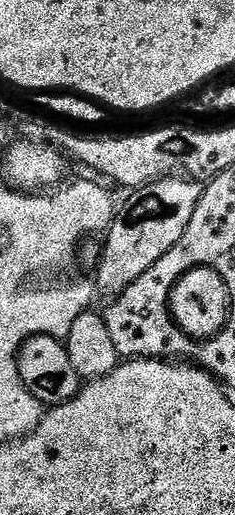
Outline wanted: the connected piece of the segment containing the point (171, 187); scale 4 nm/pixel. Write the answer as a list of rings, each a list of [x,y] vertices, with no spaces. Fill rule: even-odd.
[[[186,176],[159,178],[147,186],[130,191],[127,203],[115,215],[115,221],[106,231],[107,243],[102,243],[97,273],[99,286],[110,296],[125,292],[135,280],[141,280],[165,252],[179,243],[193,220],[193,212],[203,195],[203,186]]]

